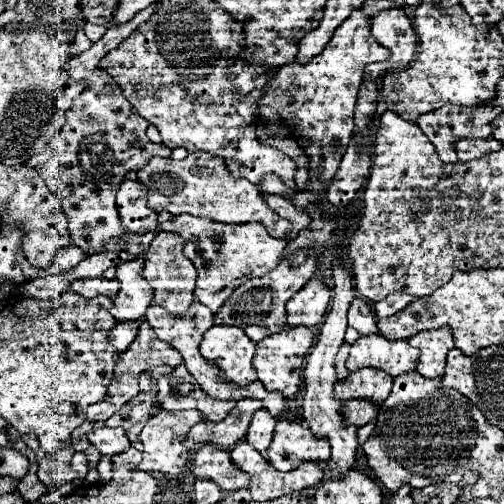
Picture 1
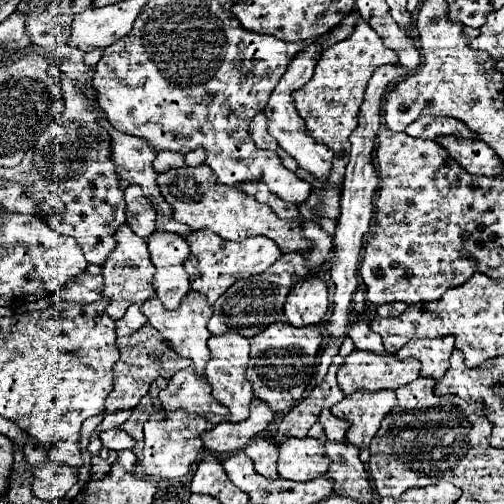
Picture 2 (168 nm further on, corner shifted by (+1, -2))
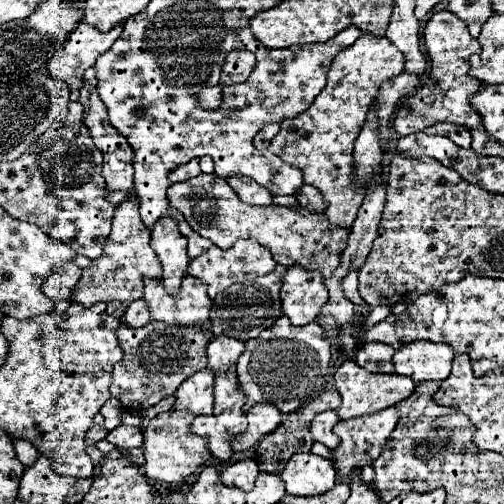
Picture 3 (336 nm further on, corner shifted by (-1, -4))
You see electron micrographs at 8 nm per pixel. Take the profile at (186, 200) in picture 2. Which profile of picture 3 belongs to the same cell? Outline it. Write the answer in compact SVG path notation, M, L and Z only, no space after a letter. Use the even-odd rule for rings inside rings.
M197 175L183 183L173 183L167 191L171 207L175 207L185 221L201 237L213 241L221 249L229 249L237 239L255 239L267 247L273 259L285 267L295 263L309 271L319 271L329 277L339 267L339 257L347 247L349 229L345 225L331 225L325 213L311 213L303 207L281 207L281 205L249 205L235 197L235 191L225 179L215 175Z

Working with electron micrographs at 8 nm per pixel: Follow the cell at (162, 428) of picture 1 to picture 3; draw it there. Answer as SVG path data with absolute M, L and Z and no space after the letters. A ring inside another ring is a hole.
M186 410L159 413L155 419L149 421L149 425L143 431L145 467L141 471L151 482L180 483L185 477L193 475L201 465L207 463L207 459L211 457L211 453L207 451L207 437L199 437L199 435L191 433L191 429L189 429L194 419L195 415Z

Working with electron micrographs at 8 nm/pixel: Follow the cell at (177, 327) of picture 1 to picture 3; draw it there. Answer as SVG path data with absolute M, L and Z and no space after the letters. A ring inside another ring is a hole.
M189 273L183 277L183 285L177 295L169 295L159 279L147 277L145 301L149 305L151 319L167 325L205 325L209 321L211 299L207 297L207 287Z

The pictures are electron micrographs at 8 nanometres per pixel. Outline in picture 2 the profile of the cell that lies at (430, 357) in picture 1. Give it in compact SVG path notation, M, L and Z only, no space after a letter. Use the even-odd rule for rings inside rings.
M453 335L445 337L425 337L425 339L413 339L405 343L399 351L399 359L415 357L421 361L421 377L431 377L431 379L441 379L449 367L449 355L453 351Z

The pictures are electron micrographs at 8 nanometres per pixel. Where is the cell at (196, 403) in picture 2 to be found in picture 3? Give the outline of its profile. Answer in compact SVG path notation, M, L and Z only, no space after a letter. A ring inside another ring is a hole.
M203 369L185 379L175 391L175 409L187 409L195 415L213 413L213 371Z

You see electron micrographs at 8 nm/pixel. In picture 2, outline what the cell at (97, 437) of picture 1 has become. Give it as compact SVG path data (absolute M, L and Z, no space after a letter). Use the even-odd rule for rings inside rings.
M119 427L119 429L109 429L109 431L103 431L99 437L101 437L101 441L103 441L103 447L113 449L113 451L131 449L131 447L135 445L135 439L133 439L131 435L127 435L121 427Z

